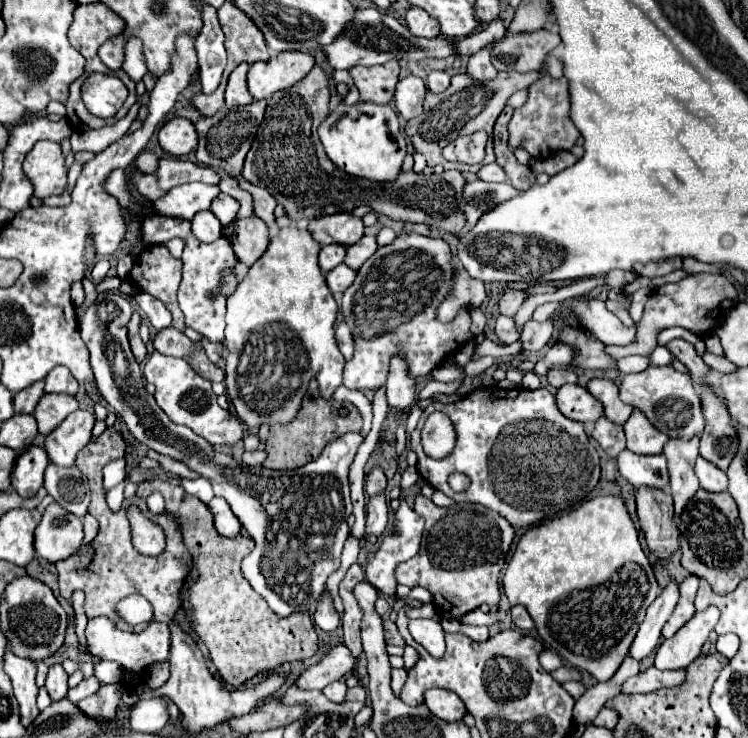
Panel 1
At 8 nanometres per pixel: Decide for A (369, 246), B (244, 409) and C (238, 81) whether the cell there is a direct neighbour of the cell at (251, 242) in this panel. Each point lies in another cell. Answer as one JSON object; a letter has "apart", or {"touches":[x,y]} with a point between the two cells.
{"A":"apart","B":{"touches":[263,253]},"C":"apart"}

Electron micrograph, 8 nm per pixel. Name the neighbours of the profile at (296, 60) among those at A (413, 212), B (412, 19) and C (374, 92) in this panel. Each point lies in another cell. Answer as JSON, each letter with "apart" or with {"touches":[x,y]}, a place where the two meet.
{"A":{"touches":[291,85]},"B":"apart","C":"apart"}

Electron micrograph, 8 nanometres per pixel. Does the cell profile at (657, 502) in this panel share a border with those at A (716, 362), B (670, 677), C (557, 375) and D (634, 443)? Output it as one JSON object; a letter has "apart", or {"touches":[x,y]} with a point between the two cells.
{"A":"apart","B":"apart","C":"apart","D":"apart"}

